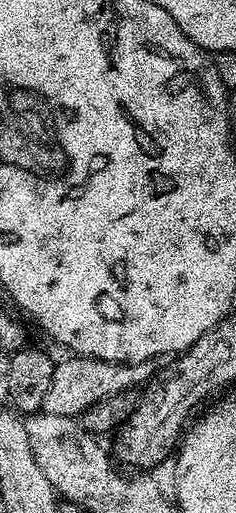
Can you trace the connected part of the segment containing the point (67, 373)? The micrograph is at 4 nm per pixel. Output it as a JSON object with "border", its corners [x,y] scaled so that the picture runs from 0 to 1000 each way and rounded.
{"border":[[[369,692],[250,700],[233,710],[225,743],[208,750],[208,766],[191,766],[182,801],[203,809],[347,811],[381,793],[411,789],[466,770],[517,762],[547,762],[619,749],[661,729],[665,715],[653,706],[614,708],[466,708],[424,700],[381,700]]]}

